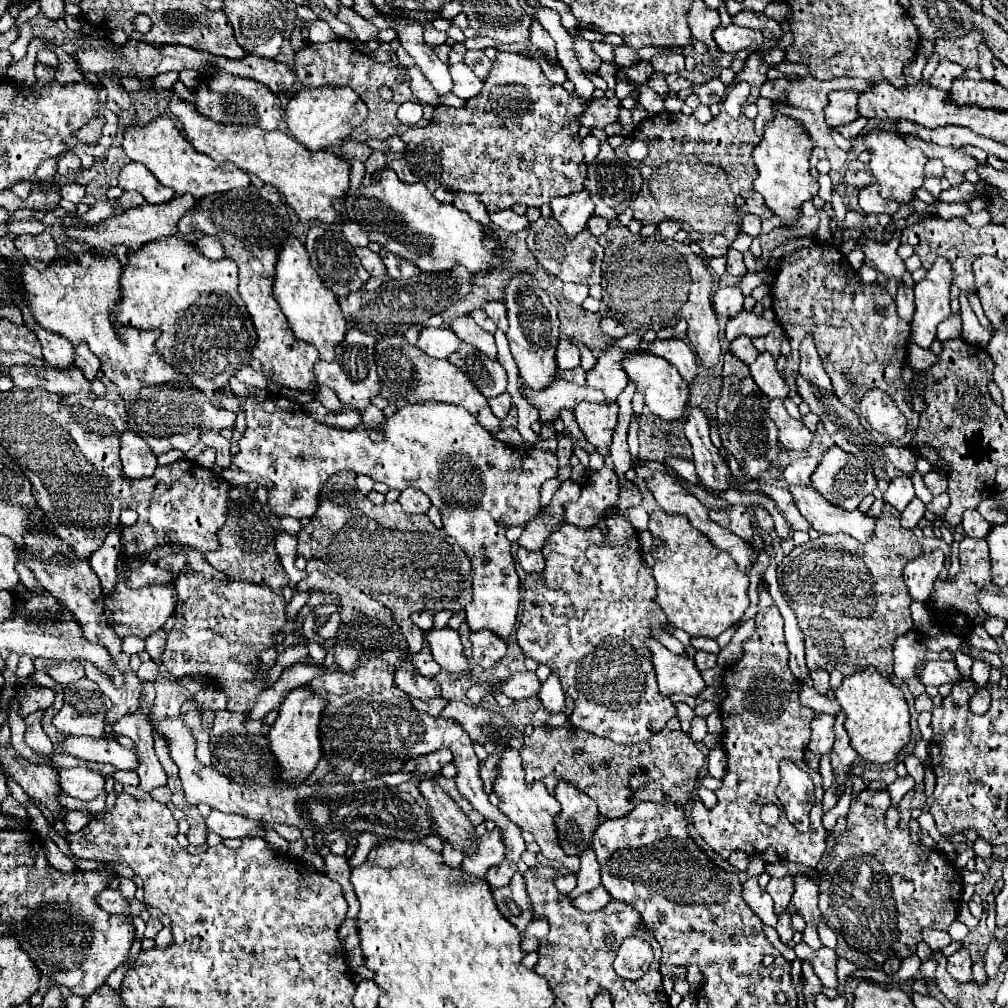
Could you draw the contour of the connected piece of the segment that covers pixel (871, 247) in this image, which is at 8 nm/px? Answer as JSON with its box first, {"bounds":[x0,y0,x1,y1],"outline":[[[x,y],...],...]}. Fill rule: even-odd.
{"bounds":[861,234,907,280],"outline":[[[893,234],[893,238],[887,244],[875,242],[875,240],[865,240],[865,244],[861,246],[863,254],[865,254],[865,262],[875,264],[875,268],[895,280],[901,280],[903,274],[907,272],[903,260],[897,256],[897,246],[899,246],[899,236]]]}

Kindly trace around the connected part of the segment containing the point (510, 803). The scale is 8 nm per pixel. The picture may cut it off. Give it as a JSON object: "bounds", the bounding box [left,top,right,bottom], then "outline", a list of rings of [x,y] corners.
{"bounds":[493,748,579,874],"outline":[[[503,748],[501,750],[501,758],[499,758],[499,766],[497,766],[499,774],[495,778],[493,784],[493,792],[499,796],[499,810],[511,820],[515,822],[521,830],[529,830],[535,836],[535,842],[541,848],[541,854],[545,858],[557,860],[561,866],[565,866],[569,872],[577,874],[579,872],[579,858],[569,858],[563,854],[563,850],[559,848],[557,836],[555,836],[555,822],[553,816],[559,812],[559,802],[547,792],[543,782],[527,782],[523,776],[523,766],[521,766],[521,758],[519,758],[519,750],[517,748]]]}

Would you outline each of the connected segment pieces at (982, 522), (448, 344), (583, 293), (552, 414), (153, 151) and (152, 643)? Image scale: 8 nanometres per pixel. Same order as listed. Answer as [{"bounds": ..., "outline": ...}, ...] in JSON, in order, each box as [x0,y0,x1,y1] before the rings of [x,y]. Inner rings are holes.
[{"bounds":[963,510,991,538],"outline":[[[967,510],[963,514],[963,530],[965,530],[965,536],[985,538],[991,530],[991,524],[977,510]]]},{"bounds":[417,328,459,358],"outline":[[[423,328],[417,340],[417,348],[421,348],[425,354],[433,358],[447,358],[459,348],[459,338],[451,334],[447,328]]]},{"bounds":[563,284,589,304],"outline":[[[563,284],[563,296],[569,302],[573,302],[573,304],[581,304],[589,296],[589,286],[583,286],[583,284]]]},{"bounds":[523,378,605,422],"outline":[[[555,378],[555,384],[543,388],[543,390],[527,390],[523,388],[523,394],[527,402],[539,410],[539,418],[543,422],[553,422],[559,418],[559,412],[563,408],[573,410],[579,402],[589,400],[589,402],[605,402],[605,396],[599,394],[599,390],[587,388],[587,386],[577,386],[571,382],[565,382],[561,378]]]},{"bounds":[123,116,251,198],"outline":[[[161,116],[147,126],[125,130],[123,150],[131,160],[145,164],[157,176],[157,180],[163,186],[173,188],[175,194],[191,194],[193,198],[203,198],[207,194],[251,186],[249,176],[243,170],[239,170],[237,166],[233,166],[231,162],[219,164],[219,162],[207,158],[207,154],[197,152],[183,138],[183,134],[179,132],[179,128],[173,124],[173,120],[169,116]]]},{"bounds":[145,628,167,658],"outline":[[[163,628],[161,630],[157,630],[157,632],[153,632],[147,640],[145,640],[145,650],[151,654],[151,658],[153,656],[157,656],[157,654],[162,654],[165,647],[167,639],[167,633]]]}]

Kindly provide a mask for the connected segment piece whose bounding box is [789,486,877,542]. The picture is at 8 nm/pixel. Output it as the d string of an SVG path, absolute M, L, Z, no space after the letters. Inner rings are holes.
M789 486L789 492L795 498L795 504L803 518L819 532L847 532L859 542L869 542L875 534L875 516L869 516L861 510L843 512L841 508L829 504L817 490L811 486Z

